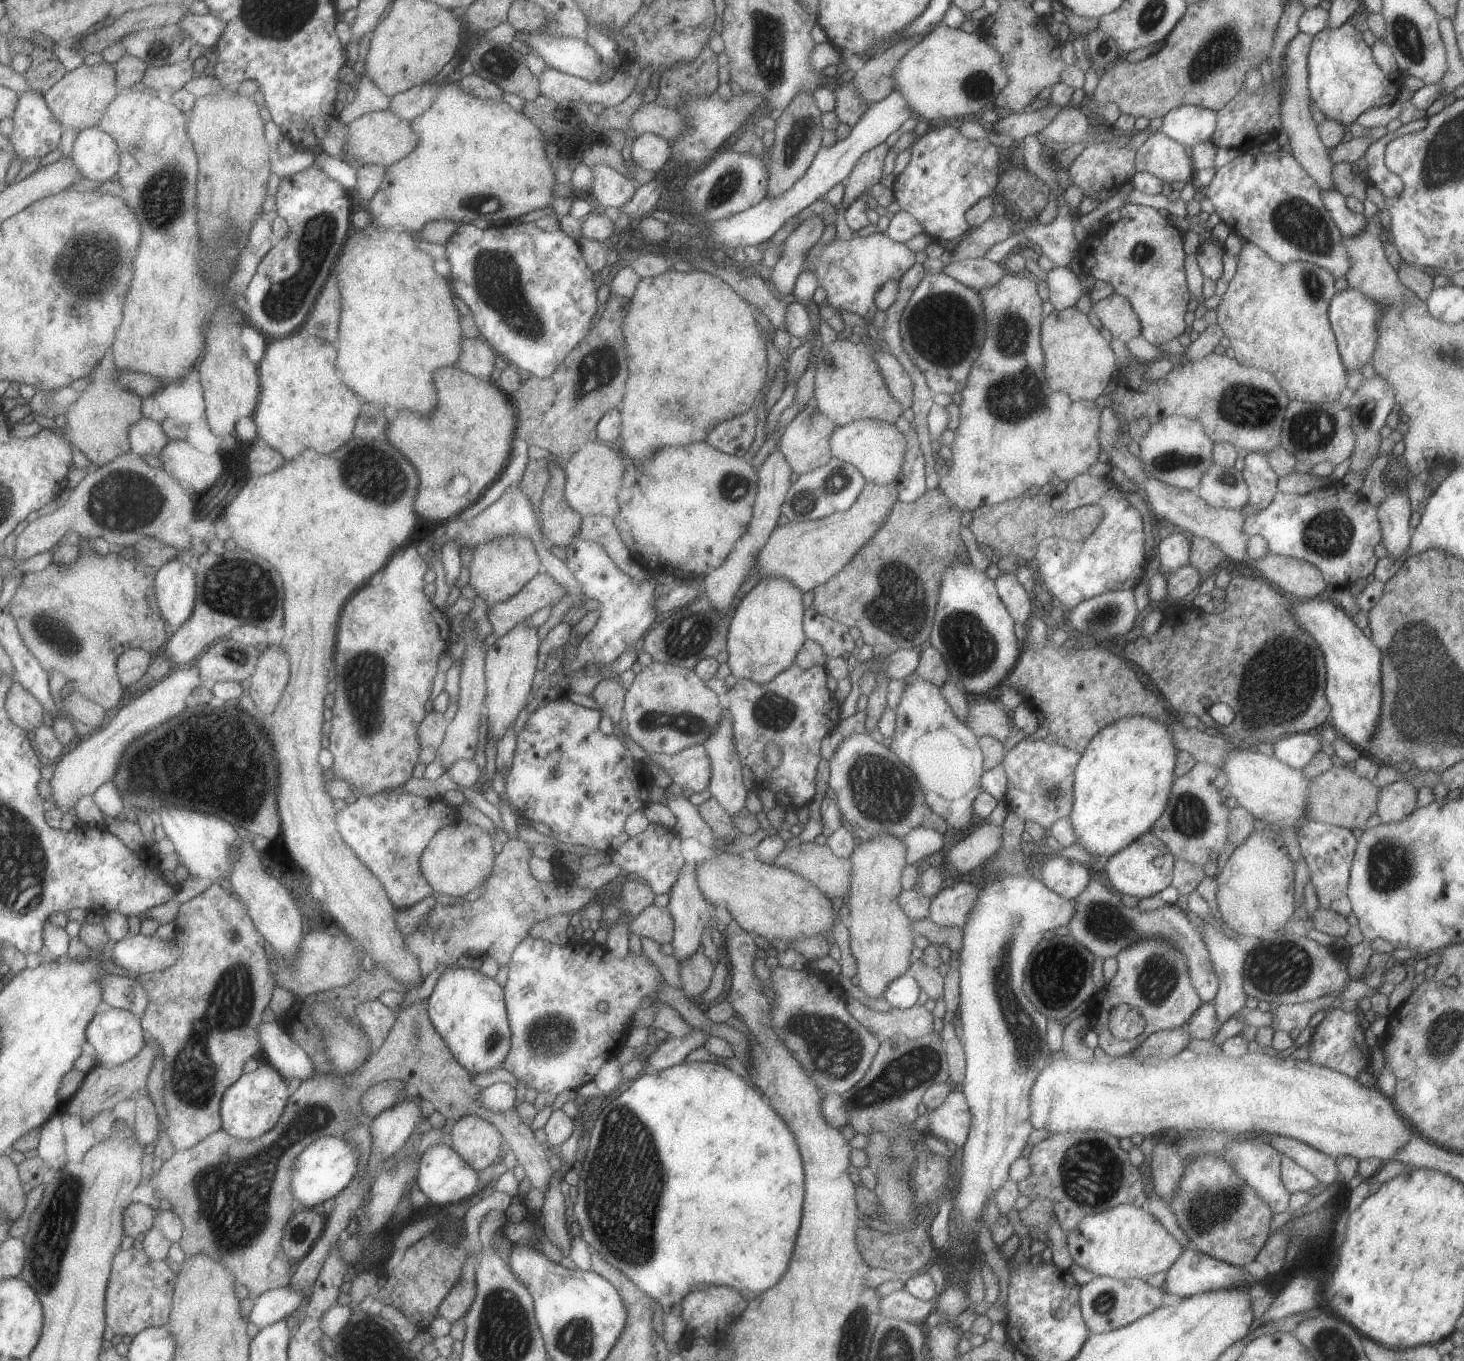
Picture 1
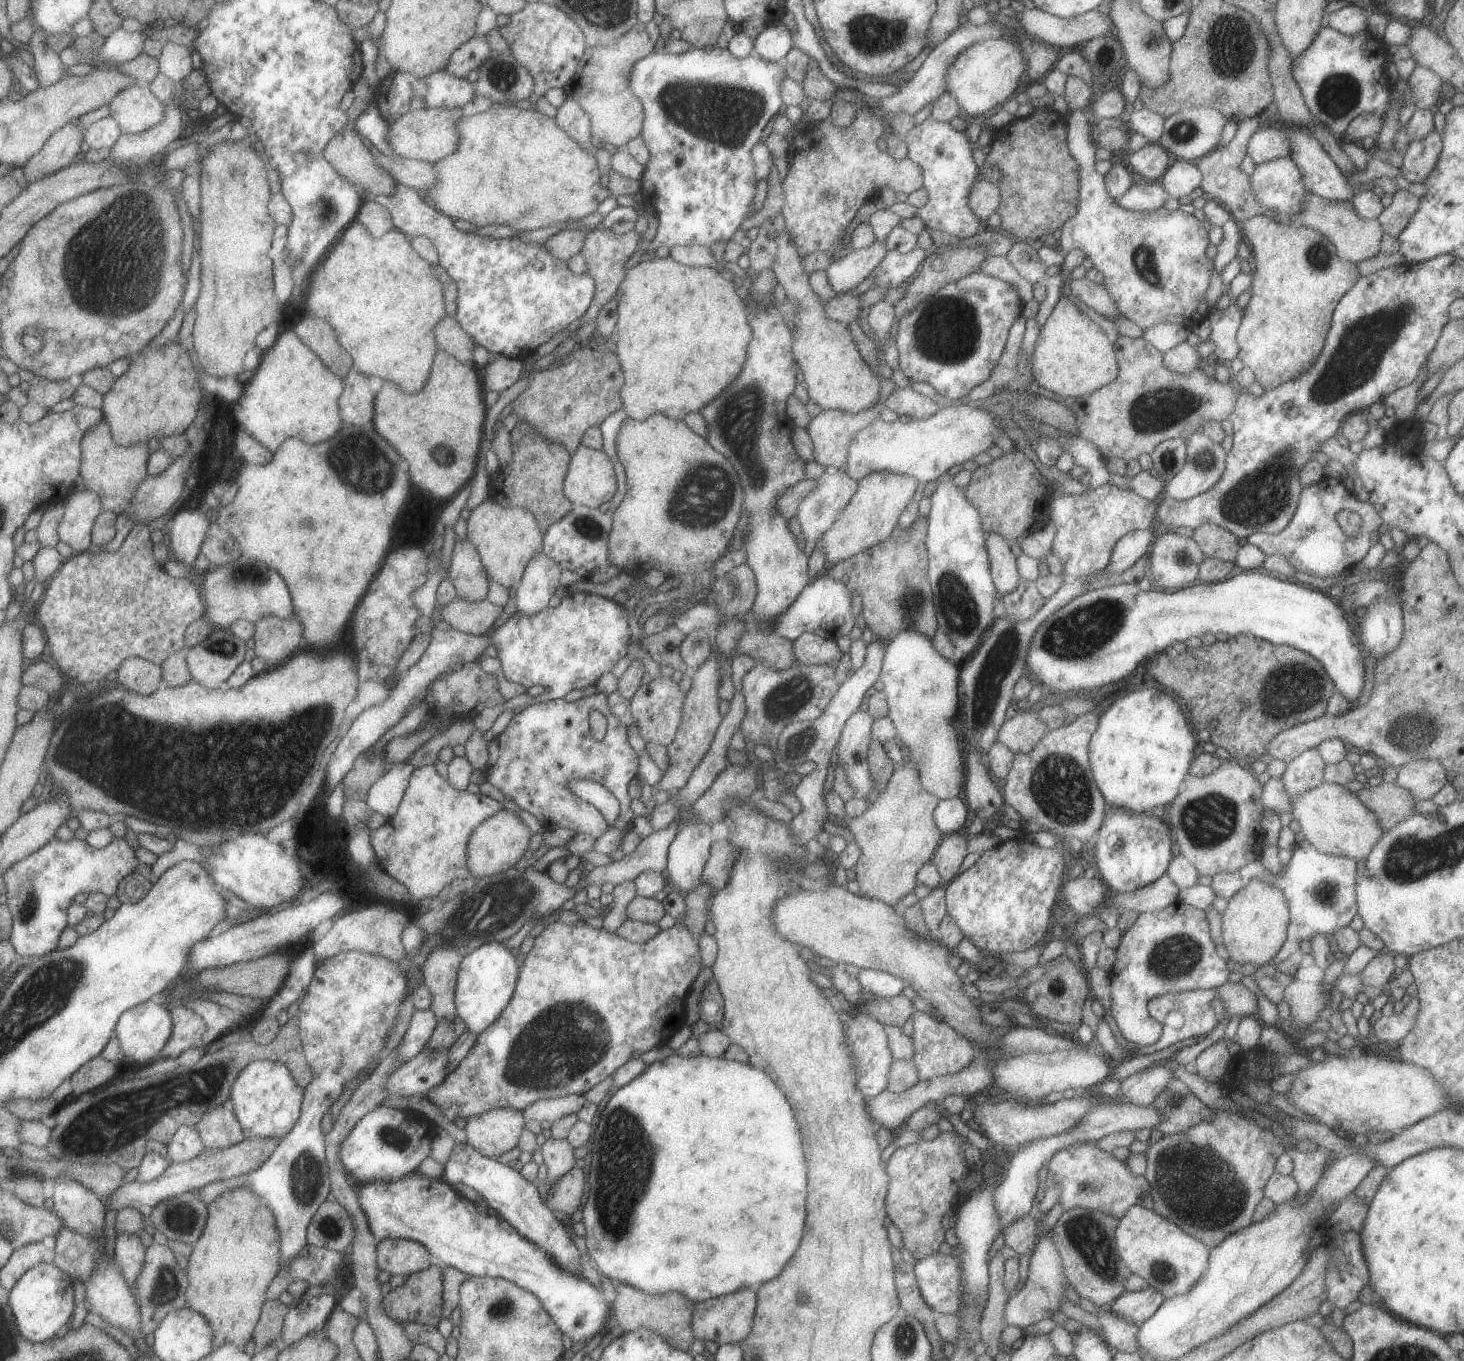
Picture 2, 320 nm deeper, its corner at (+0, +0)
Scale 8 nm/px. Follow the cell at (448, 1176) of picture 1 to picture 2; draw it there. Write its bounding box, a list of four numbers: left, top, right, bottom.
[441,1142,582,1276]

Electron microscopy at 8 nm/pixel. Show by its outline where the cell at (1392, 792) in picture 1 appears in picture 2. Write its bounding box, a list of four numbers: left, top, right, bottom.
[1394,759,1446,800]

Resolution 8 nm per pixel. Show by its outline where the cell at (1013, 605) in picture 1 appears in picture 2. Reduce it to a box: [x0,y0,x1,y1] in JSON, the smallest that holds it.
[985,532,1019,597]

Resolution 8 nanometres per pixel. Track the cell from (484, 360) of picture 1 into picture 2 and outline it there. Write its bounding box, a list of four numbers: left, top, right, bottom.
[433,316,474,364]

